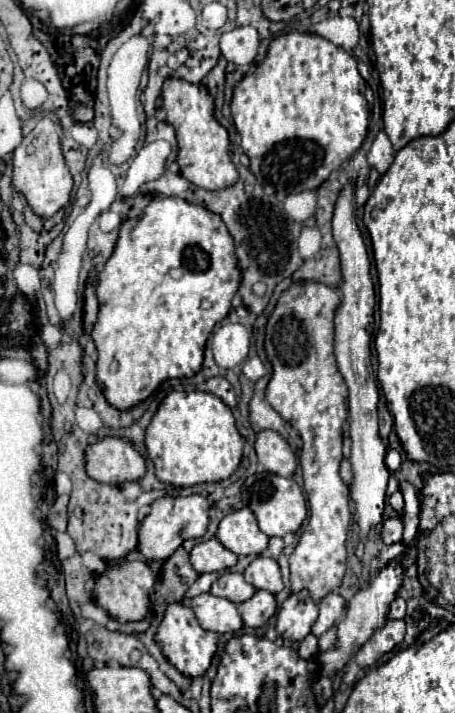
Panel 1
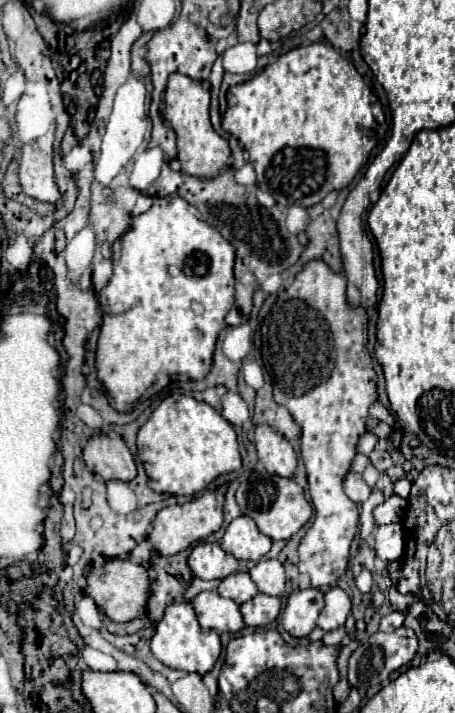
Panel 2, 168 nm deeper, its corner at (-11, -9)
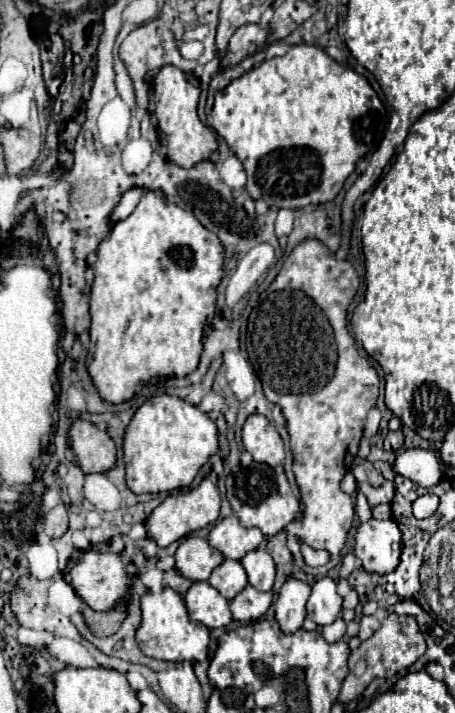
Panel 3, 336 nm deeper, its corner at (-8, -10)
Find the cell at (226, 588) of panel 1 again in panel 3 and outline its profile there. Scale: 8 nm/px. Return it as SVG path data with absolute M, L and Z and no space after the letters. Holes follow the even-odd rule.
M224 560L212 570L208 584L212 584L226 600L232 600L248 584L248 576L238 560Z

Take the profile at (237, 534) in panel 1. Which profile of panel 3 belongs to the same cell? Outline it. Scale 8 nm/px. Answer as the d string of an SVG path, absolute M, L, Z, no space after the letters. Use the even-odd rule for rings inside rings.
M234 514L216 522L208 534L208 544L232 560L240 560L246 552L256 550L262 540L264 534L258 528L244 528Z

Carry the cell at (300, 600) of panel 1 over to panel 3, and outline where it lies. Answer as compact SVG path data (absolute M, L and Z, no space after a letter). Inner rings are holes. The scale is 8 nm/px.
M288 578L280 588L278 598L274 602L274 610L282 632L296 632L302 628L302 622L306 618L308 592L310 586L296 578Z

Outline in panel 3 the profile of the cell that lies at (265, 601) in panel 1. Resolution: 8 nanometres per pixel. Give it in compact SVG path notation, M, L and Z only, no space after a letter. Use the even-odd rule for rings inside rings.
M246 586L230 600L230 610L238 622L256 622L266 614L274 596L272 592L260 592L254 586Z

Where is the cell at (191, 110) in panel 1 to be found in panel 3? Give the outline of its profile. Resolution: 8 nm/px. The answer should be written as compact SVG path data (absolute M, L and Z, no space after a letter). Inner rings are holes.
M164 66L152 84L152 114L156 116L158 136L166 146L166 156L180 164L182 168L192 168L192 164L198 164L200 160L208 160L212 152L218 150L216 134L204 126L196 114L200 98L200 84L188 76L186 72L178 70L176 66Z

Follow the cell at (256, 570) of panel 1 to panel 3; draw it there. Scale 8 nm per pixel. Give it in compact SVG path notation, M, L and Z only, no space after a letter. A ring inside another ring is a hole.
M256 548L252 552L248 552L240 564L244 566L246 564L246 574L248 574L248 582L254 586L254 588L260 588L262 592L270 592L272 590L272 584L274 584L274 576L276 576L276 566L274 566L274 560L272 556L262 550L262 548Z

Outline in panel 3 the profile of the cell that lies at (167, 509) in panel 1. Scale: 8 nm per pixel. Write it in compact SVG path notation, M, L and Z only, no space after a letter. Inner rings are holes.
M204 478L196 488L182 490L178 494L170 494L162 504L158 504L152 510L152 514L146 518L148 534L150 534L150 538L156 540L158 546L168 546L168 544L176 542L178 538L190 534L192 530L198 530L198 528L204 528L206 524L216 522L218 512L220 512L218 488L208 478Z

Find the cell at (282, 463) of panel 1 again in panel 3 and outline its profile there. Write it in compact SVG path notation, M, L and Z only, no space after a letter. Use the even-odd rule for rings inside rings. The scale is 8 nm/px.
M250 414L246 418L242 426L242 444L256 462L264 462L268 466L278 466L284 462L284 442L262 414Z

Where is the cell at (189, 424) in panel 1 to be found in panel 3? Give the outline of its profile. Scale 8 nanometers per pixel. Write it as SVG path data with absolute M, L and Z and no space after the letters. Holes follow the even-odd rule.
M152 396L132 416L124 432L126 486L134 494L158 494L186 488L202 464L218 450L216 424L196 406L176 396Z

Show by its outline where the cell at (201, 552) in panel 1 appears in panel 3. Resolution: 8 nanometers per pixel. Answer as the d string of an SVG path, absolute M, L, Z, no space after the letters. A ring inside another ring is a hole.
M186 536L176 550L176 570L188 580L208 580L212 570L222 564L224 556L204 538Z

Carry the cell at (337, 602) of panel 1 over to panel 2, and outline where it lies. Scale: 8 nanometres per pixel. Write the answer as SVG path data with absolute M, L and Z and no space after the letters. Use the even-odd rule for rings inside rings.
M333 587L325 593L325 609L321 611L317 625L323 631L335 631L345 625L347 615L351 613L351 601L341 587Z

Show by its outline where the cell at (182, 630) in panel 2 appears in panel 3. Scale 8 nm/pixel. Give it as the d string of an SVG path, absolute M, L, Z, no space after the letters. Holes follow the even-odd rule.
M164 588L160 592L146 592L140 598L142 622L136 630L136 642L146 656L168 660L168 662L202 662L208 658L208 628L200 622L192 622L184 608L184 600L172 588Z

